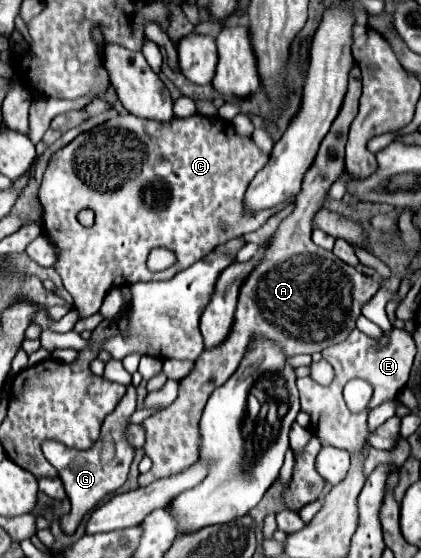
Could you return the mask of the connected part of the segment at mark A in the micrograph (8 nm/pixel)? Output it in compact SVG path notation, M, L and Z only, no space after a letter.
M355 64L349 72L349 88L335 118L329 134L319 146L313 168L305 174L301 196L295 200L295 210L287 216L277 232L271 236L263 260L257 268L245 278L239 290L239 304L235 310L235 320L229 336L213 348L205 348L195 360L193 370L179 382L177 400L157 414L143 420L145 428L145 454L153 460L149 472L139 474L139 486L149 486L155 480L169 478L183 472L197 462L197 444L199 444L199 418L207 404L207 398L215 388L225 384L233 372L239 368L249 342L255 336L277 342L285 356L295 354L313 354L321 352L331 344L339 344L355 328L355 320L361 314L361 306L369 302L379 290L379 282L371 276L361 274L357 268L339 260L333 252L319 248L311 240L313 218L321 210L323 198L327 196L329 186L345 170L343 154L347 144L347 134L353 118L357 116L357 106L361 98L361 70Z

